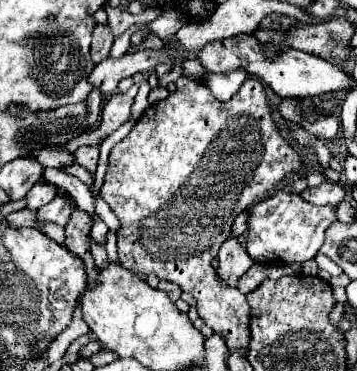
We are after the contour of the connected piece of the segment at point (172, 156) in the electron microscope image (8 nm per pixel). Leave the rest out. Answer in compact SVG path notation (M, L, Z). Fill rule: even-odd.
M179 78L177 80L177 90L173 94L169 94L165 100L161 102L155 102L151 104L145 114L137 120L137 124L133 126L133 130L129 132L127 138L123 138L119 144L115 144L115 148L111 150L111 156L109 156L109 170L105 174L105 184L101 188L101 198L111 206L111 210L115 212L115 216L119 218L121 222L121 228L117 232L117 250L119 250L119 262L123 268L139 274L139 276L147 276L147 274L155 274L159 280L167 280L167 282L173 282L177 284L183 292L189 292L195 296L197 300L197 312L199 316L205 320L205 324L209 328L213 328L215 332L223 334L227 338L227 348L229 352L237 352L237 350L243 350L245 354L249 352L249 304L245 300L245 296L237 290L237 288L225 288L217 274L215 274L215 268L211 266L211 262L217 258L217 252L221 248L221 244L229 238L229 232L231 232L231 226L233 226L233 220L245 210L249 208L253 202L265 198L269 192L273 192L277 186L283 184L283 180L293 174L293 172L307 172L303 168L303 162L301 162L301 156L295 152L295 148L279 134L279 128L277 124L273 122L271 118L271 112L269 112L269 104L267 104L267 96L265 96L265 90L263 90L263 84L259 80L245 80L243 86L239 88L239 92L229 100L229 102L221 102L217 100L211 90L201 82L201 80L189 80L189 78Z

